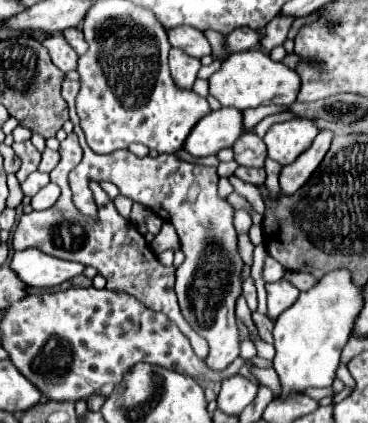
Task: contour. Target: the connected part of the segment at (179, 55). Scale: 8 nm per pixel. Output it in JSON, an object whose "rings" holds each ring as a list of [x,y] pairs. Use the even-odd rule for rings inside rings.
{"rings":[[[171,49],[169,51],[169,67],[171,67],[171,77],[179,89],[191,89],[193,81],[197,79],[197,71],[201,67],[199,59],[185,55],[185,51]]]}

